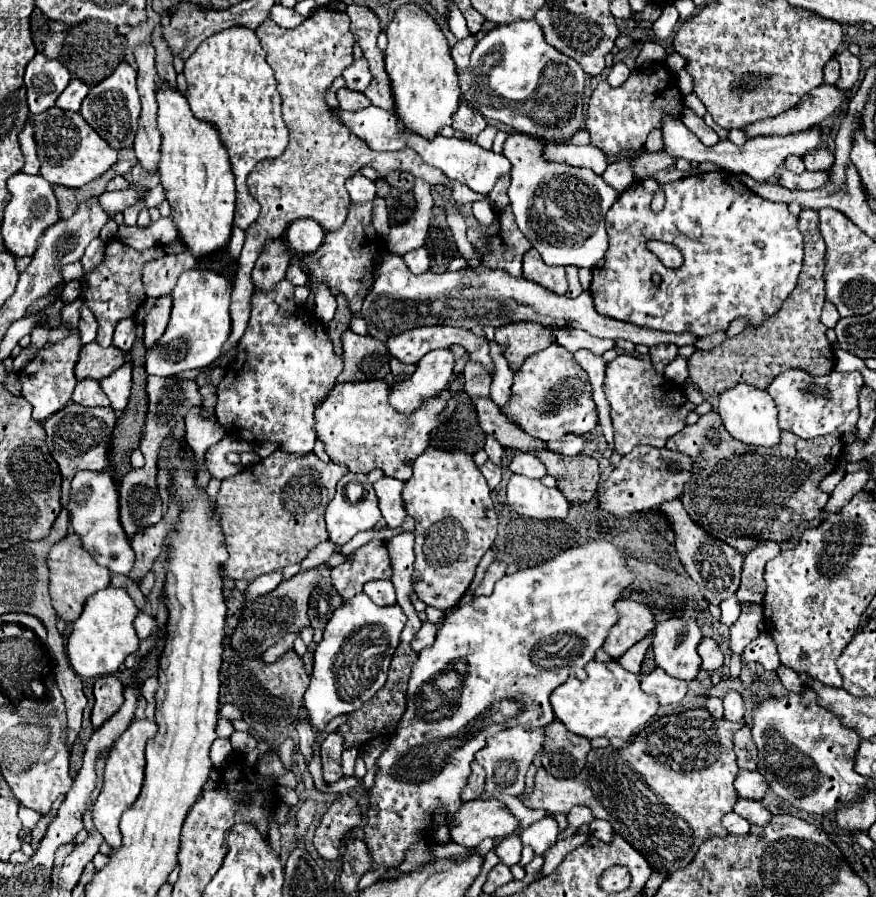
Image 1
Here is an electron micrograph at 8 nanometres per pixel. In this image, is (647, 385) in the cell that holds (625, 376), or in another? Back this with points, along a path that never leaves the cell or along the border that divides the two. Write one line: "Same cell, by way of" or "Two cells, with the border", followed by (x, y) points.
Same cell, by way of (638, 376)

